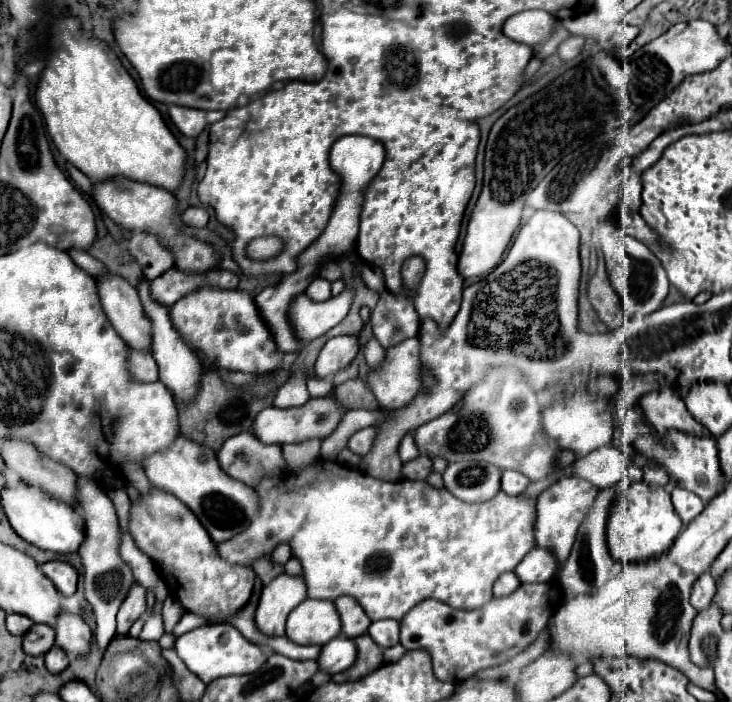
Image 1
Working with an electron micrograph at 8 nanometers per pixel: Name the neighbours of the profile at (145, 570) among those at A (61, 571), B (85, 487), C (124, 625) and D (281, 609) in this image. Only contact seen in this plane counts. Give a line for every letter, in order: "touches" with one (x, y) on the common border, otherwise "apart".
A: apart
B: touches (124, 560)
C: touches (141, 585)
D: apart

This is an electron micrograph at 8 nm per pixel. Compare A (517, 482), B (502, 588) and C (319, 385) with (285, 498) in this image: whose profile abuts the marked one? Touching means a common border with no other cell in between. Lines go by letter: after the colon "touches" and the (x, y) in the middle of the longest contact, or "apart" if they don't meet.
A: touches (509, 495)
B: touches (497, 578)
C: apart

